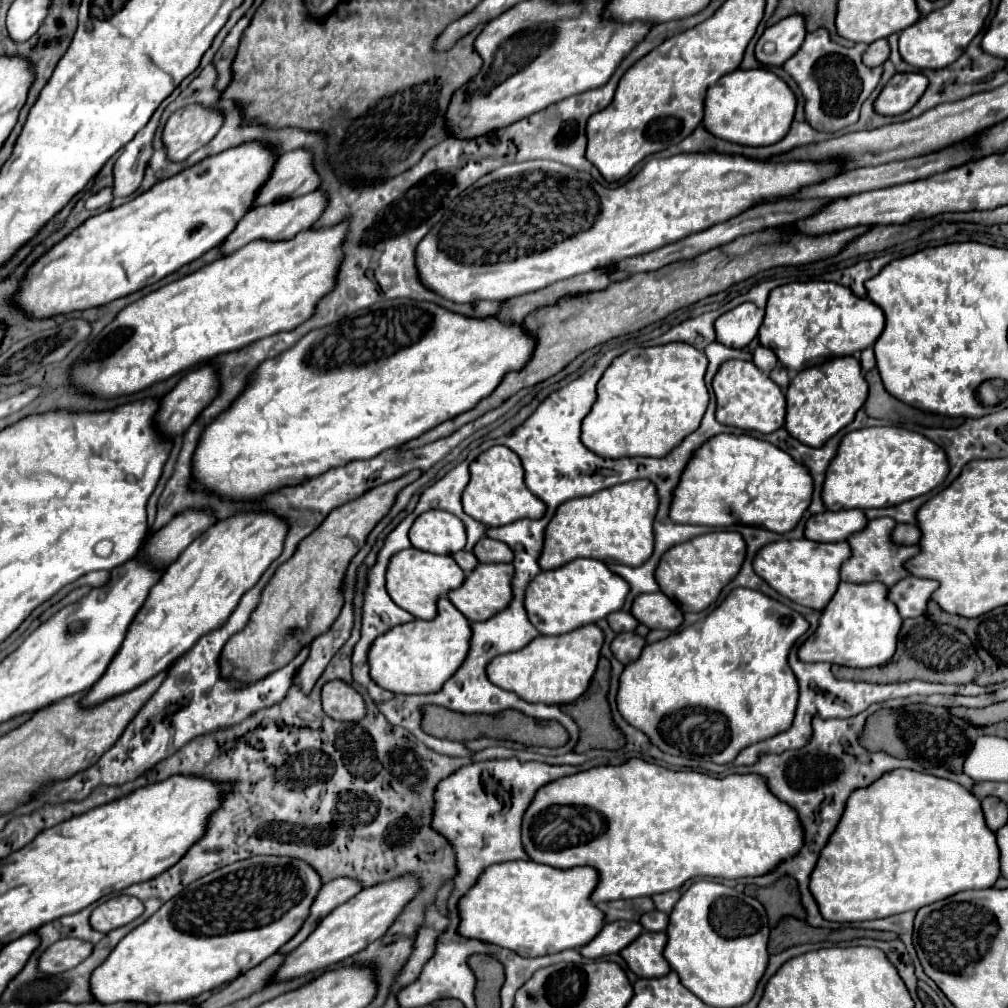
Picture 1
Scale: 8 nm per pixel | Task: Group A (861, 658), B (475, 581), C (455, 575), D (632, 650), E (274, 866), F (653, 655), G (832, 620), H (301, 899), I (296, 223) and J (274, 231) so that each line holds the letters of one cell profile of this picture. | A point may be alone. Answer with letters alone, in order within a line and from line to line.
A G
B
C
D
E H
F
I J

